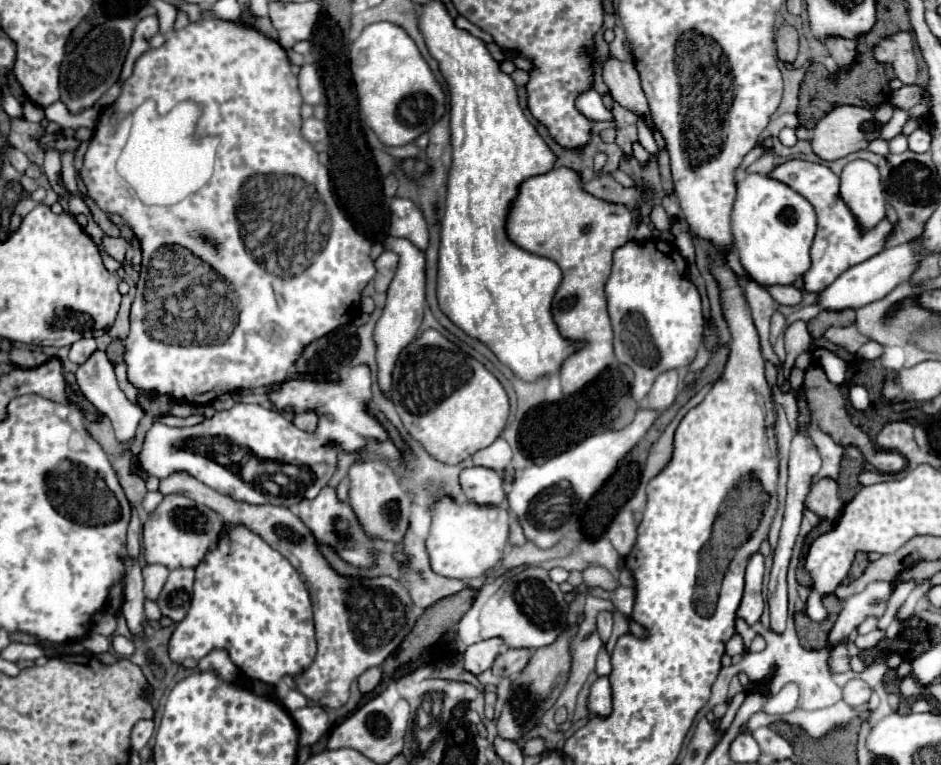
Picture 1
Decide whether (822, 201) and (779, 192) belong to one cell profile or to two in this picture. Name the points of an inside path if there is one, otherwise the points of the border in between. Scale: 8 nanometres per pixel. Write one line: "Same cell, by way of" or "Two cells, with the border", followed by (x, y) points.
Two cells, with the border (768, 175), (803, 195), (815, 208), (816, 233), (810, 250), (812, 265), (803, 278)

